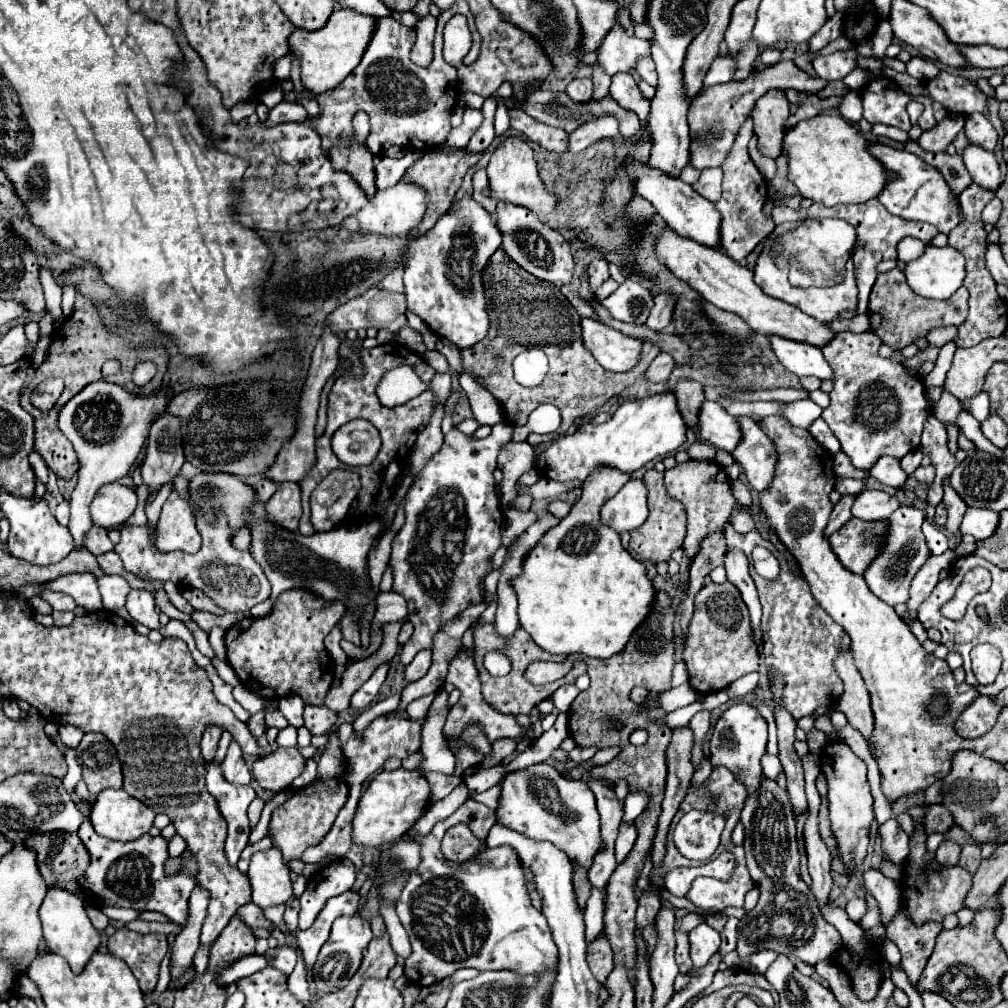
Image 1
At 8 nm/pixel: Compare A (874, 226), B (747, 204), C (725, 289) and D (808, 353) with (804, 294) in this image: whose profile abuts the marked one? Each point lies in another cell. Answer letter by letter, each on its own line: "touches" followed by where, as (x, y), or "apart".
A: touches (852, 247)
B: touches (771, 231)
C: touches (784, 301)
D: apart

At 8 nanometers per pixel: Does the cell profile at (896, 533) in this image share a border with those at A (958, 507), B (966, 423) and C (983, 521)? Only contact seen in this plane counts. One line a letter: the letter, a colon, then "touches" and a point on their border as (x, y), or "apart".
A: apart
B: apart
C: apart

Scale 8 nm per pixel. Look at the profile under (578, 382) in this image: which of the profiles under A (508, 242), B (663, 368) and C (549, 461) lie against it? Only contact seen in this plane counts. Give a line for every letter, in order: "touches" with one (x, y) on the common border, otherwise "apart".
A: touches (527, 271)
B: touches (650, 363)
C: touches (555, 439)

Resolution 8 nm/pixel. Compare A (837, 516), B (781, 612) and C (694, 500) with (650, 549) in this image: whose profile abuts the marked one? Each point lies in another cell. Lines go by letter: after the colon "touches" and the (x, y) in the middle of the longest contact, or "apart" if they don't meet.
A: apart
B: apart
C: touches (680, 504)

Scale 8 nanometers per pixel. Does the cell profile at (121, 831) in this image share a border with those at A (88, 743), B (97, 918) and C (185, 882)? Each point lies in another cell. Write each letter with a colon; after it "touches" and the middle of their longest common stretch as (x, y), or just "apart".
A: touches (108, 787)
B: apart
C: touches (108, 837)

